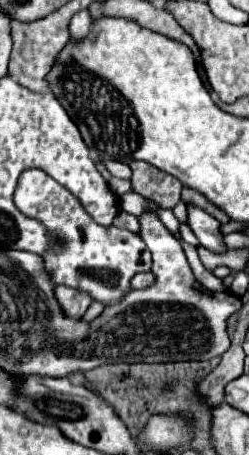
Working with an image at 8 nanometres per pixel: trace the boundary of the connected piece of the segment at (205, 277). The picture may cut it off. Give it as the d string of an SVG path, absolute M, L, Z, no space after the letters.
M182 241L182 247L184 247L184 251L186 251L188 263L190 263L190 267L192 267L196 279L198 279L206 289L212 289L212 291L230 291L230 289L224 285L222 279L214 277L208 269L204 269L204 265L202 265L200 259L198 259L198 253L196 253L196 247L194 247L194 245Z

